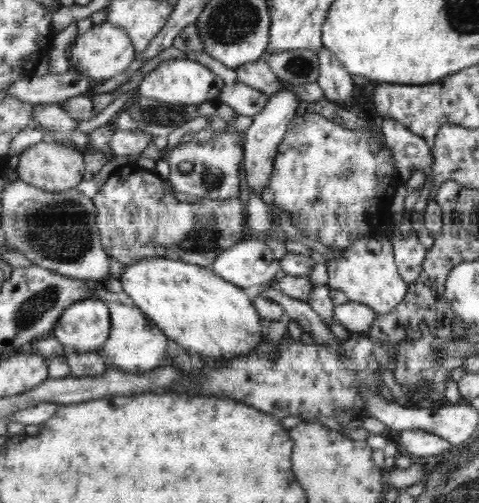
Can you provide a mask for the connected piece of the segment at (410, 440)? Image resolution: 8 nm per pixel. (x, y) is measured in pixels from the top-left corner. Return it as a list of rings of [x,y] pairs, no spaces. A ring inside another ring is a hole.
[[[411,429],[395,432],[394,440],[400,445],[404,445],[406,453],[416,457],[449,454],[451,450],[455,449],[448,440],[424,430]]]

